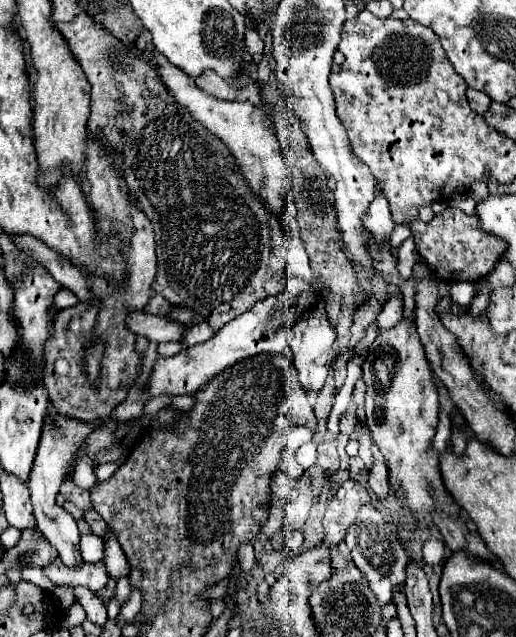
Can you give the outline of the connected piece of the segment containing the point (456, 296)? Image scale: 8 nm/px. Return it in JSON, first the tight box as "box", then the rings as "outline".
{"box":[451,281,475,307],"outline":[[[459,281],[451,285],[451,301],[459,303],[461,307],[469,307],[475,297],[475,285],[467,281]]]}

